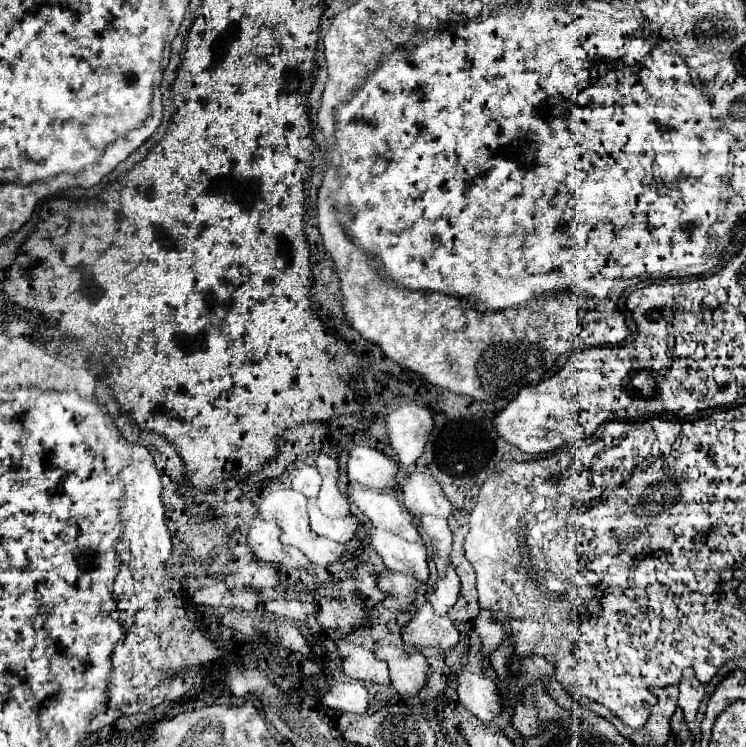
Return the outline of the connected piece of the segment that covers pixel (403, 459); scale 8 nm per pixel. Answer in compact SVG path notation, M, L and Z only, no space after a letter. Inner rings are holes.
M415 403L393 405L385 417L385 423L389 445L395 449L399 465L413 465L421 457L427 437L433 429L431 411Z

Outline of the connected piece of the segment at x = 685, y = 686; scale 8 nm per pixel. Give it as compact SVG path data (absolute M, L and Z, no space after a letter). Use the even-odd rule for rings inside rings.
M687 669L679 683L679 707L683 709L687 723L695 721L697 707L699 707L699 701L703 695L705 695L705 685L701 681L697 681L697 677L693 675L691 669Z

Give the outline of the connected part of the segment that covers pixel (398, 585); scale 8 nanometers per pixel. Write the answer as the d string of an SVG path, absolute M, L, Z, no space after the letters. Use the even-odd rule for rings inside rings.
M389 571L387 575L379 577L379 589L385 593L385 607L397 609L397 611L407 611L409 605L413 603L415 591L421 585L421 581L417 581L411 575L403 575L403 573L393 573Z

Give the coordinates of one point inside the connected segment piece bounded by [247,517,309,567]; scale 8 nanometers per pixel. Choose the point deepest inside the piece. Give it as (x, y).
(263, 537)

